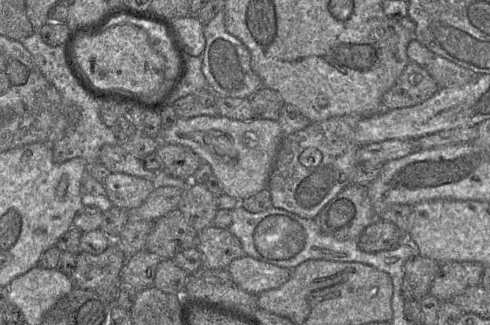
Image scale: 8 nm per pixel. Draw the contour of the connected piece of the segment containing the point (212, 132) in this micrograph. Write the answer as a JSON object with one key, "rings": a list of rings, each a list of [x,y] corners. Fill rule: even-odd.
{"rings":[[[200,115],[191,118],[178,118],[176,123],[168,129],[163,129],[158,138],[153,138],[138,132],[125,141],[119,141],[122,147],[133,156],[142,159],[149,153],[157,151],[161,143],[177,143],[192,149],[198,156],[210,164],[213,174],[219,179],[224,193],[239,201],[267,189],[277,154],[283,140],[284,133],[278,120],[253,118],[249,121],[231,119],[222,115]]]}

